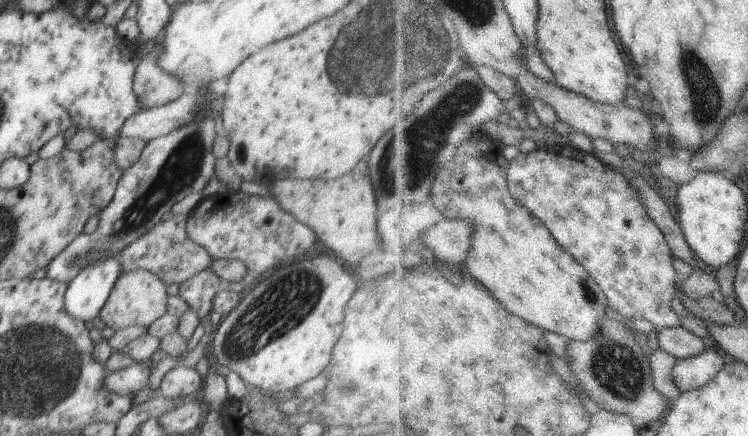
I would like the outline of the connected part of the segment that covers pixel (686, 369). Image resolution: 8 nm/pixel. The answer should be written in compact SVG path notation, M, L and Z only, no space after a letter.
M707 350L705 353L682 359L675 368L674 378L682 392L695 391L708 386L726 366L720 352Z

